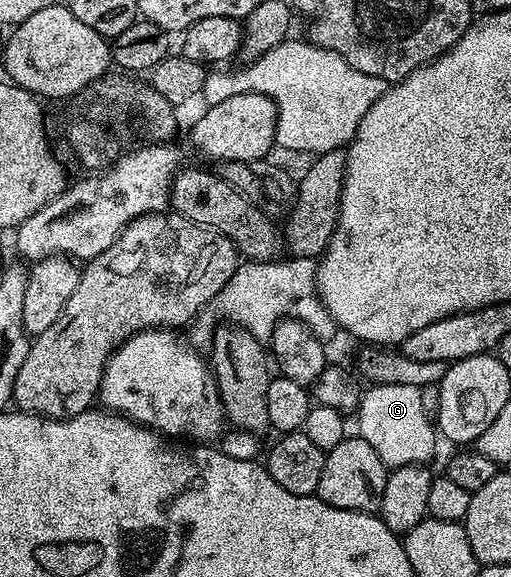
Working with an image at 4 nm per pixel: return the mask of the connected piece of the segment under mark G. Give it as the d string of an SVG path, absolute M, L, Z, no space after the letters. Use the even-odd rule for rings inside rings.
M371 384L362 391L357 411L358 437L363 438L365 444L369 444L369 448L373 448L373 452L377 452L377 456L381 456L381 460L388 468L427 464L435 454L437 426L429 413L429 406L423 403L423 395L425 394L422 389L406 384L385 384L384 386Z

